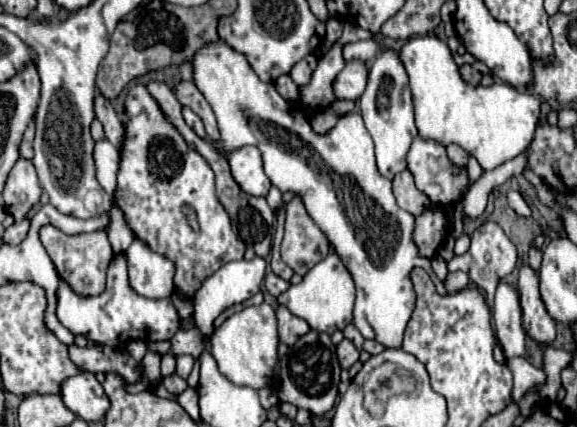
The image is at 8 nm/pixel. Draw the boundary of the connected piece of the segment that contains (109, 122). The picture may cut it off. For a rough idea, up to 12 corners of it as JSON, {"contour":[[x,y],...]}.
{"contour":[[95,94],[95,116],[119,148],[123,124],[109,100]]}

